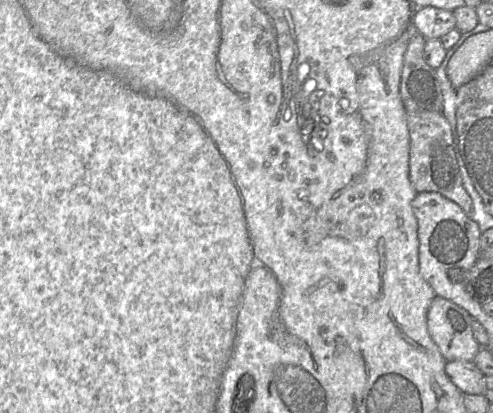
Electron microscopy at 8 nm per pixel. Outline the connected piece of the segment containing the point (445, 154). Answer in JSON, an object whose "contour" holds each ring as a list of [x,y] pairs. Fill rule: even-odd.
{"contour":[[[439,112],[407,113],[409,131],[409,178],[417,193],[436,192],[453,201],[466,214],[473,210],[472,199],[467,193],[453,148],[449,122]]]}

